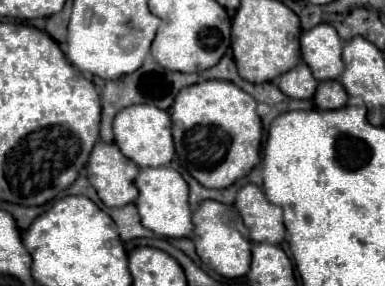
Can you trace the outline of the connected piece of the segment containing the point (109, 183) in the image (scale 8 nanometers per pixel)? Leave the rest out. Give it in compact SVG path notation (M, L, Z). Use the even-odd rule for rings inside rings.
M97 142L87 162L87 178L105 206L125 206L127 202L135 202L137 190L133 180L137 172L139 172L137 164L125 158L115 144L107 144L107 142Z

